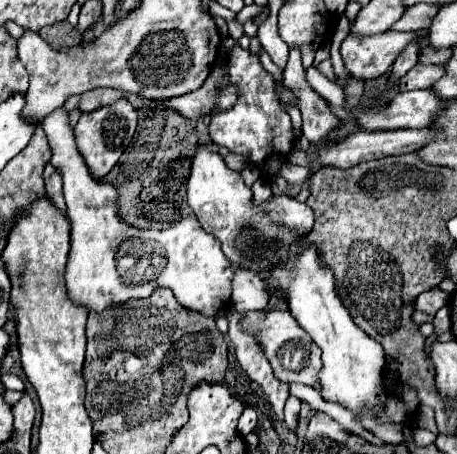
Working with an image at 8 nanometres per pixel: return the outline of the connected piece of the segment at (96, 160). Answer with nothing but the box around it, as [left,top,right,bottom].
[74,99,138,179]

